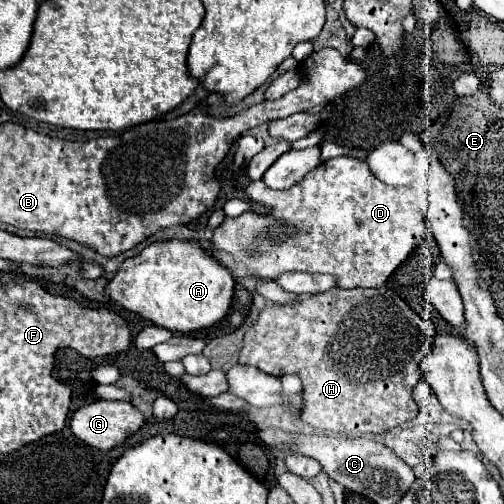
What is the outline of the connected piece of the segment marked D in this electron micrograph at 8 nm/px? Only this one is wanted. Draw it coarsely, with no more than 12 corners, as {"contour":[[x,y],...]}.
{"contour":[[354,157],[246,187],[206,249],[232,277],[382,287],[426,237]]}

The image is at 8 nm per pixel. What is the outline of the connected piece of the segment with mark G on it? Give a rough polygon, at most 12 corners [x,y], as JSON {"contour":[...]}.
{"contour":[[98,399],[70,419],[86,445],[108,451],[144,417],[132,403]]}

